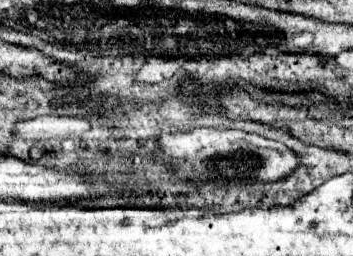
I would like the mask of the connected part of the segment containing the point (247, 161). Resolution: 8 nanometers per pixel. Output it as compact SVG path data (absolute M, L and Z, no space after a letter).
M195 128L193 132L163 134L159 140L157 156L163 154L165 162L179 164L175 170L181 178L195 178L201 184L213 186L235 186L249 182L275 182L285 178L299 164L297 154L293 154L285 144L267 140L257 134L247 134L243 130L215 130L215 128Z

